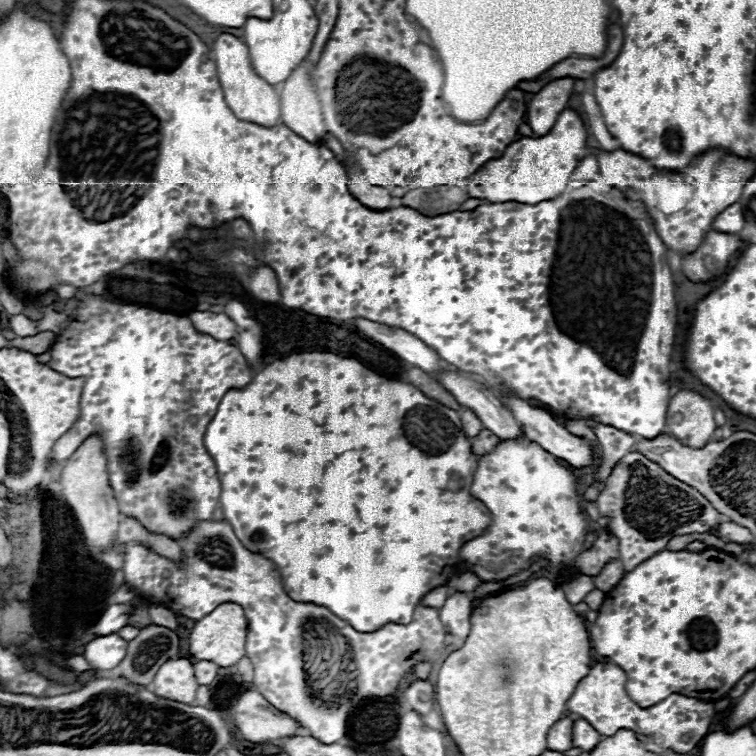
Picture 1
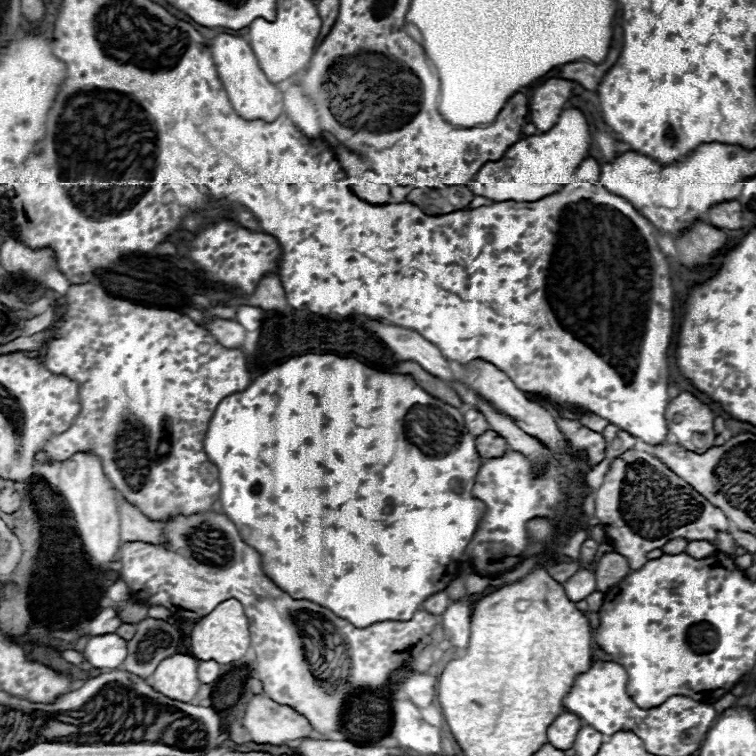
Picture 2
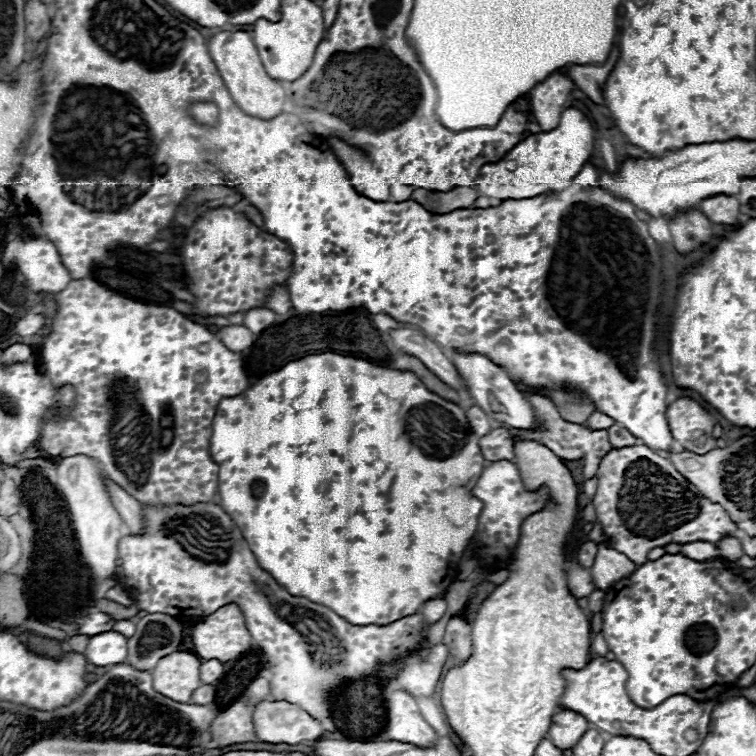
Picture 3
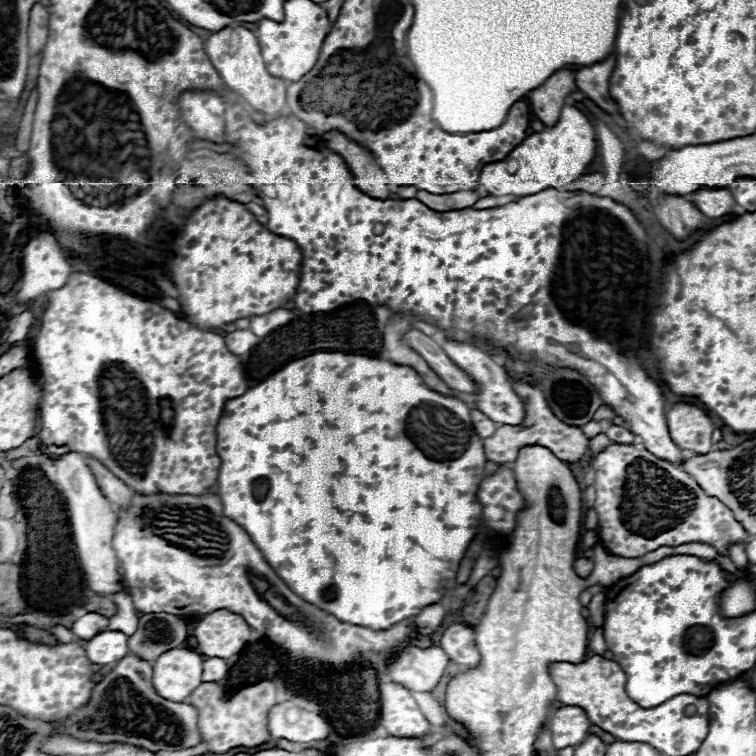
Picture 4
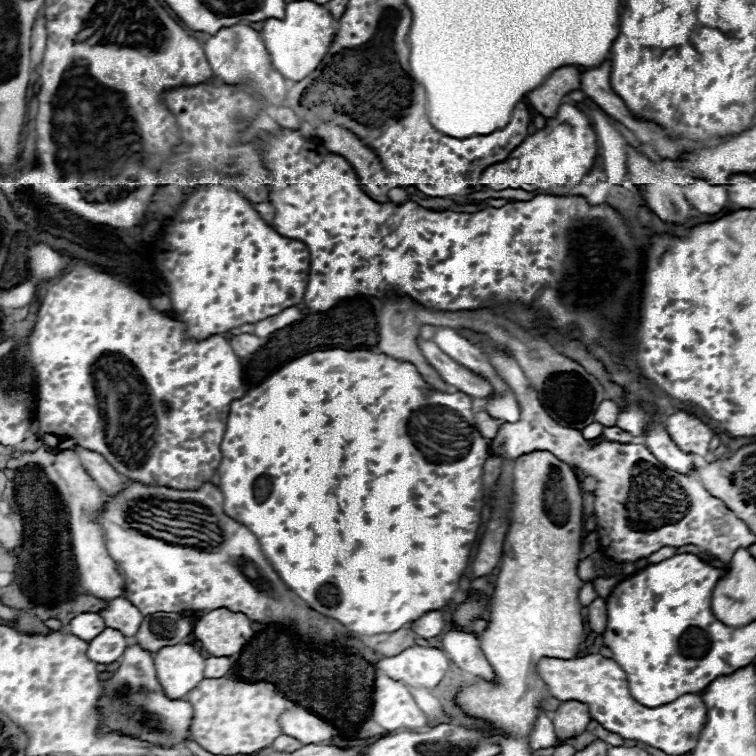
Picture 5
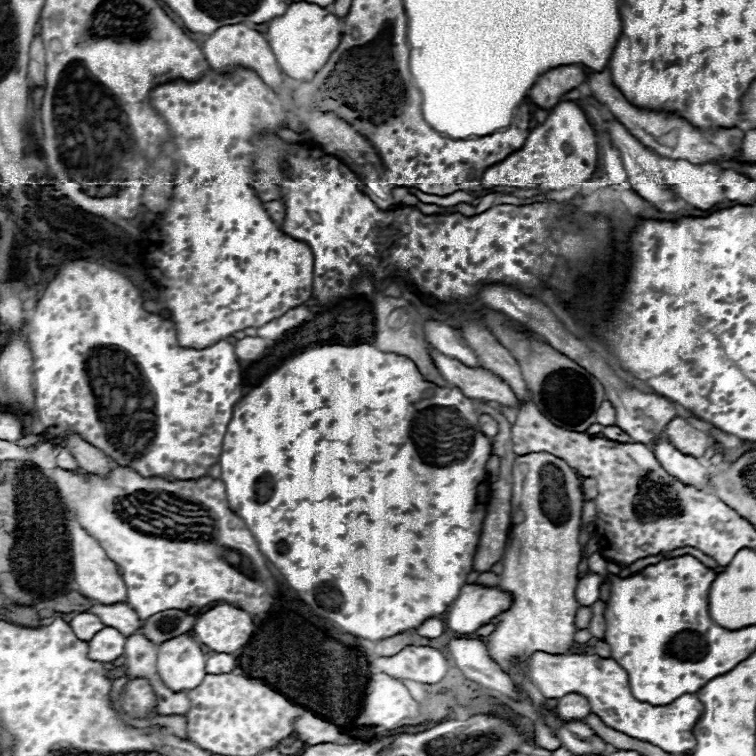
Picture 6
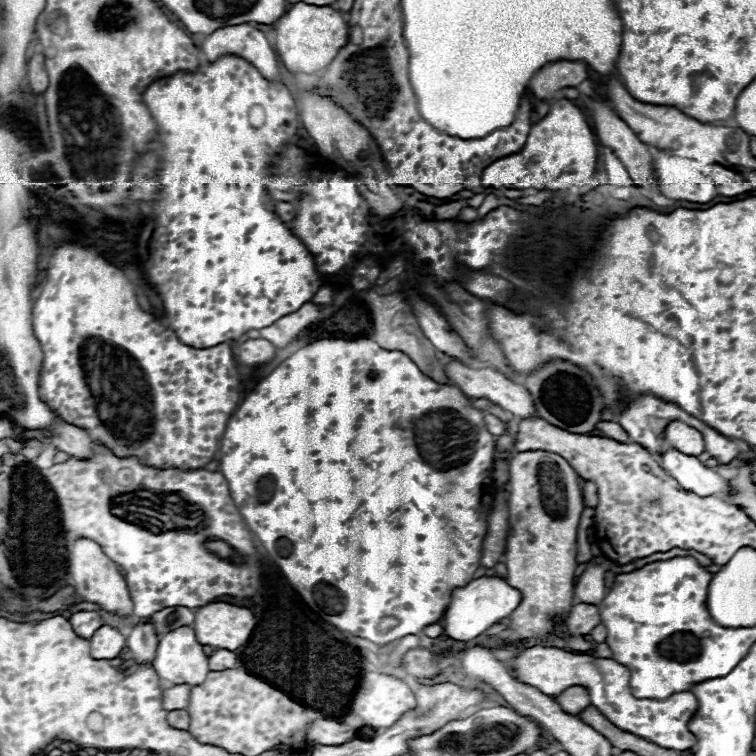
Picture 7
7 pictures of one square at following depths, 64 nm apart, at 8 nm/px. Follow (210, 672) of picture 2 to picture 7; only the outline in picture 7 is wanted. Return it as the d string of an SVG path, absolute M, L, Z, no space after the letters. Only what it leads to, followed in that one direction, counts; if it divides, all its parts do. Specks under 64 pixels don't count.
M216 650L208 660L210 670L228 670L228 668L234 668L236 662L238 662L238 656L232 650Z

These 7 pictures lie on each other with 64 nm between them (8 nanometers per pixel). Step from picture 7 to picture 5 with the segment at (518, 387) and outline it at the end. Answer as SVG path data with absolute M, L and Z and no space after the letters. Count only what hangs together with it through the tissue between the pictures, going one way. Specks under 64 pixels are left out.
M418 340L418 346L430 366L442 376L442 380L450 386L456 386L460 392L468 394L470 398L488 398L492 394L492 386L480 374L470 372L468 368L460 366L452 358L448 358L432 340Z

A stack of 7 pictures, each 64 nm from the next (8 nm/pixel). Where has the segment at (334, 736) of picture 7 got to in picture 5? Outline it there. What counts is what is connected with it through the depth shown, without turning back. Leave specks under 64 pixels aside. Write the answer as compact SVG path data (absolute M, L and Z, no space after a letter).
M288 710L286 714L280 716L280 726L286 736L292 736L300 740L302 744L318 744L318 742L328 742L334 736L338 736L336 728L314 716L312 712L306 710Z

